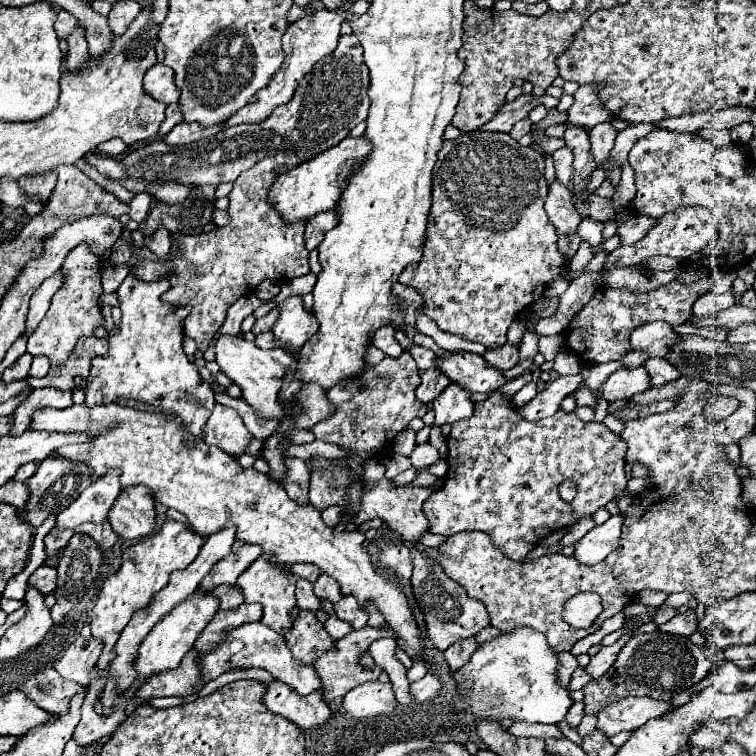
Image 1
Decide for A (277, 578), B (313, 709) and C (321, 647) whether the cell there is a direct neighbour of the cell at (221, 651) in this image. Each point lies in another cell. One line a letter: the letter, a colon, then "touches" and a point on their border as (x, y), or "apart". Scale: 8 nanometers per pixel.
A: touches (271, 628)
B: touches (295, 689)
C: touches (293, 655)

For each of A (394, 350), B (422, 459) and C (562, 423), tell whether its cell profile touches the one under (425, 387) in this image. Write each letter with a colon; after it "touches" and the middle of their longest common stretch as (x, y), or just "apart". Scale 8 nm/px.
A: apart
B: apart
C: apart

